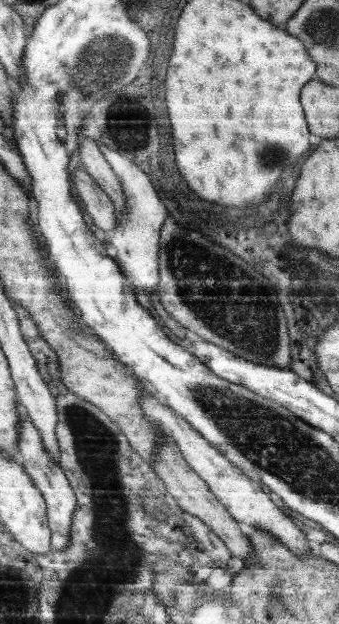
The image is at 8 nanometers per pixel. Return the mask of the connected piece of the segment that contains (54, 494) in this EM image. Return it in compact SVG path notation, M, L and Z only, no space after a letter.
M20 403L22 414L22 437L20 437L19 463L27 469L27 472L33 477L33 481L42 491L44 499L49 505L49 520L53 529L52 549L56 551L65 550L71 542L73 525L75 524L76 510L79 508L80 499L76 496L76 491L72 488L67 473L62 466L56 465L54 457L48 453L46 445L44 445L44 437L40 433L40 429L34 425L34 421L26 415L24 405Z

